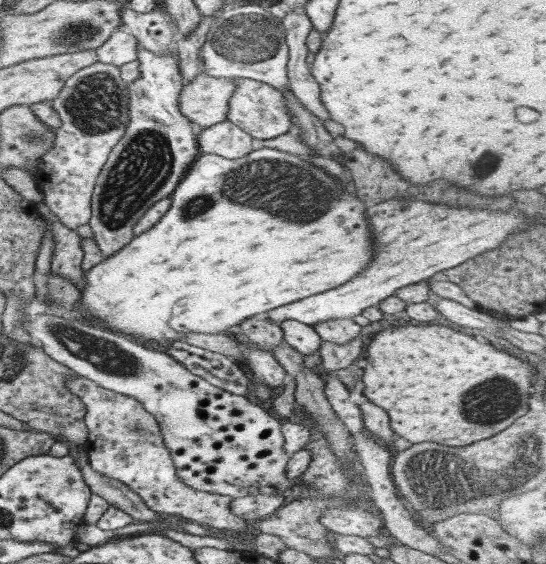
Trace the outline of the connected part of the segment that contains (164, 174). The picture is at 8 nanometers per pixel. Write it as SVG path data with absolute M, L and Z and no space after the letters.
M145 48L136 49L136 59L138 62L138 77L130 82L127 87L127 100L128 100L128 120L127 125L123 134L123 137L114 145L111 149L111 152L107 156L106 162L102 165L98 176L96 177L96 184L93 186L93 191L90 197L90 218L88 225L90 226L91 231L93 232L94 242L97 244L97 247L101 250L101 253L104 257L114 254L115 251L121 249L126 243L129 243L129 240L134 236L132 229L135 223L139 221L139 218L153 205L155 202L158 202L160 199L169 197L170 193L175 189L177 182L183 177L184 173L188 170L190 163L199 154L199 147L197 145L197 129L194 125L178 110L178 97L180 89L182 88L182 75L180 74L178 68L178 53L173 48L171 52L165 52L164 54L156 54L152 51L149 51Z

